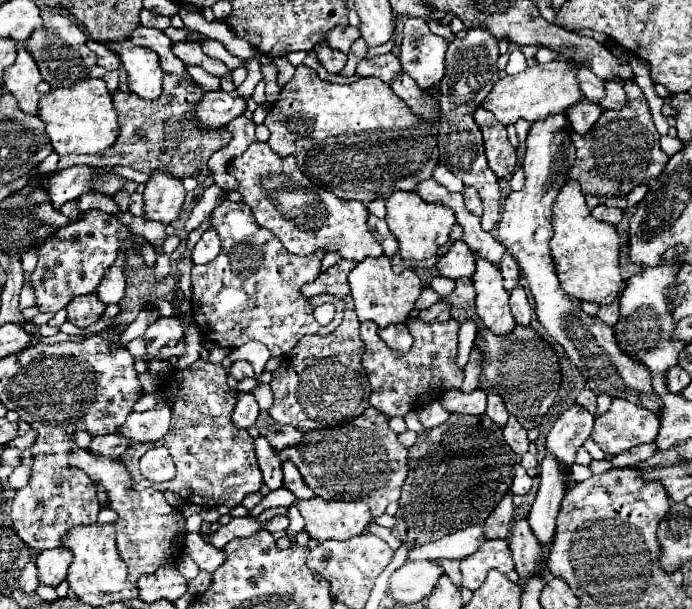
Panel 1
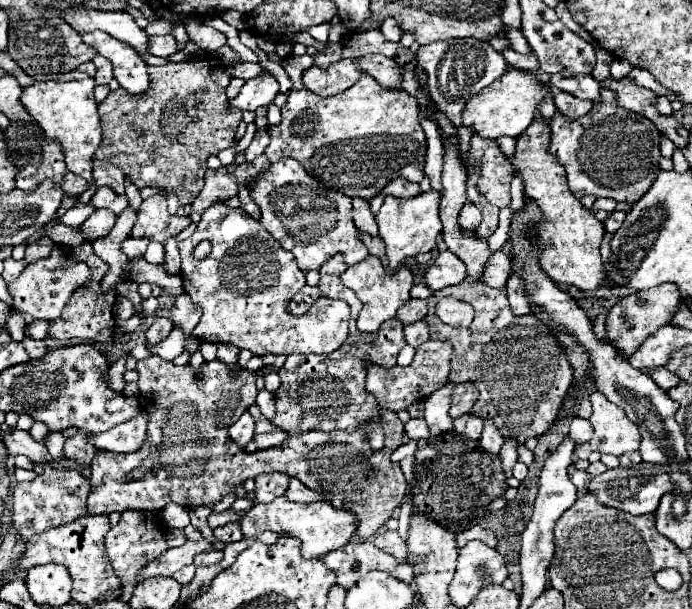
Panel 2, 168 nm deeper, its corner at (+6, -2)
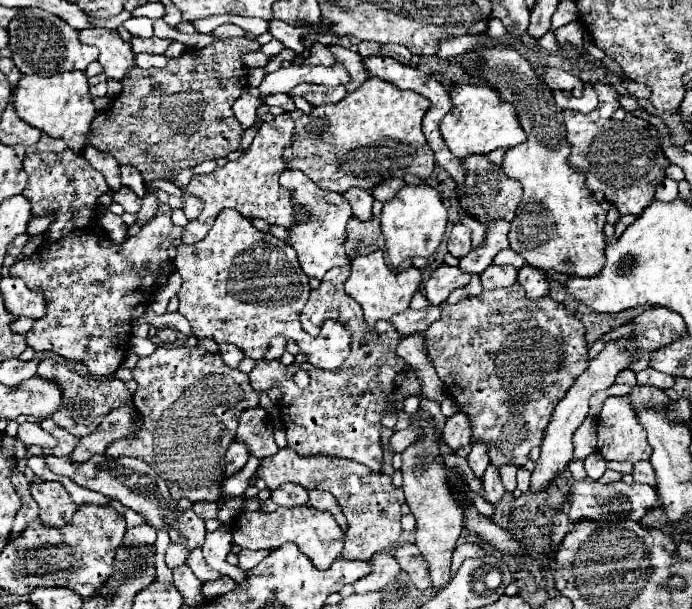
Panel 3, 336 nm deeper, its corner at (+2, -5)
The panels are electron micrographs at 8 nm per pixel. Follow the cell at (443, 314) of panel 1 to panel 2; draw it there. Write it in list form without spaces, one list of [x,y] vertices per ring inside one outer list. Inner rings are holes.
[[[424,320],[404,326],[404,340],[406,340],[412,348],[418,348],[418,346],[424,344],[428,338],[430,338],[430,334],[428,334],[428,324],[426,324]]]

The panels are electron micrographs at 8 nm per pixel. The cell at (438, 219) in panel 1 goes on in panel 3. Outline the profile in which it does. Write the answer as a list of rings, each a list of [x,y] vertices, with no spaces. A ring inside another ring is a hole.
[[[406,185],[404,189],[400,189],[398,197],[384,203],[384,209],[380,215],[382,235],[386,239],[386,251],[388,251],[390,263],[394,267],[400,267],[404,259],[430,257],[444,237],[446,223],[448,223],[446,207],[442,205],[440,193],[436,189],[428,185]]]

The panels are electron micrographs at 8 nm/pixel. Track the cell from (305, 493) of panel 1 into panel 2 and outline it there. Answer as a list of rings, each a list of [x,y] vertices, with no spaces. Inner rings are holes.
[[[296,478],[290,480],[290,488],[288,488],[286,496],[288,496],[292,502],[318,502],[318,500],[324,500],[322,494],[312,492],[310,488],[306,488],[306,486],[304,486],[300,480],[296,480]]]

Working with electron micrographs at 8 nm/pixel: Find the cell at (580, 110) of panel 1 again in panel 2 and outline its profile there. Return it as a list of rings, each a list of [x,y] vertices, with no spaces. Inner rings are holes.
[[[558,92],[558,94],[554,96],[554,104],[556,104],[556,108],[558,108],[568,120],[576,120],[576,118],[588,114],[590,108],[592,108],[592,102],[590,102],[590,100],[580,100],[580,98],[576,98],[576,96],[568,94],[568,92]]]

